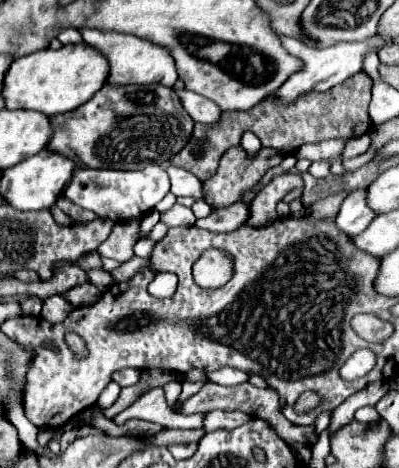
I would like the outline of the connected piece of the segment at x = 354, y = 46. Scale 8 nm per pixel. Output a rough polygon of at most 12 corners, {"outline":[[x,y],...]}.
{"outline":[[278,35],[303,70],[275,92],[283,104],[295,96],[329,90],[361,70],[367,50],[379,36],[365,42],[313,50]]}

